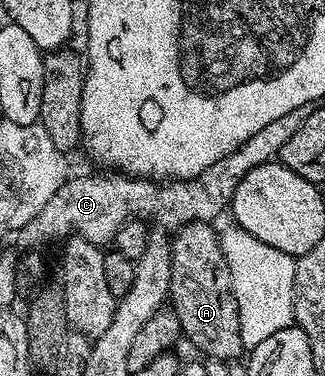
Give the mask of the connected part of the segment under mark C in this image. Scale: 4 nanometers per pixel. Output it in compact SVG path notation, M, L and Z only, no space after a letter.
M299 107L286 113L286 117L277 117L274 121L270 121L270 125L258 129L258 133L250 137L250 141L246 141L234 153L222 157L222 161L216 161L214 165L210 165L210 169L203 171L196 179L159 183L150 179L129 177L123 173L100 173L104 175L80 175L77 179L69 178L60 186L58 193L54 193L54 197L50 197L50 201L42 205L42 213L38 213L34 221L30 221L19 231L18 240L20 239L24 247L40 247L43 243L54 242L55 239L67 240L71 233L73 236L90 241L95 247L104 249L115 240L118 229L122 229L122 225L129 220L148 221L152 215L153 221L156 222L153 224L168 233L175 233L188 223L216 221L223 211L225 214L229 210L232 198L242 179L258 165L273 162L279 156L282 145L286 145L286 141L290 141L290 137L294 137L294 133L302 129L302 123L306 121L309 112L308 107Z

